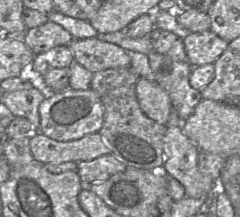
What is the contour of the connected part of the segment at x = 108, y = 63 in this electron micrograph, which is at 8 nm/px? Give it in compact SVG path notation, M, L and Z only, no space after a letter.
M95 38L72 39L68 44L74 61L92 72L129 68L131 59L122 47Z

